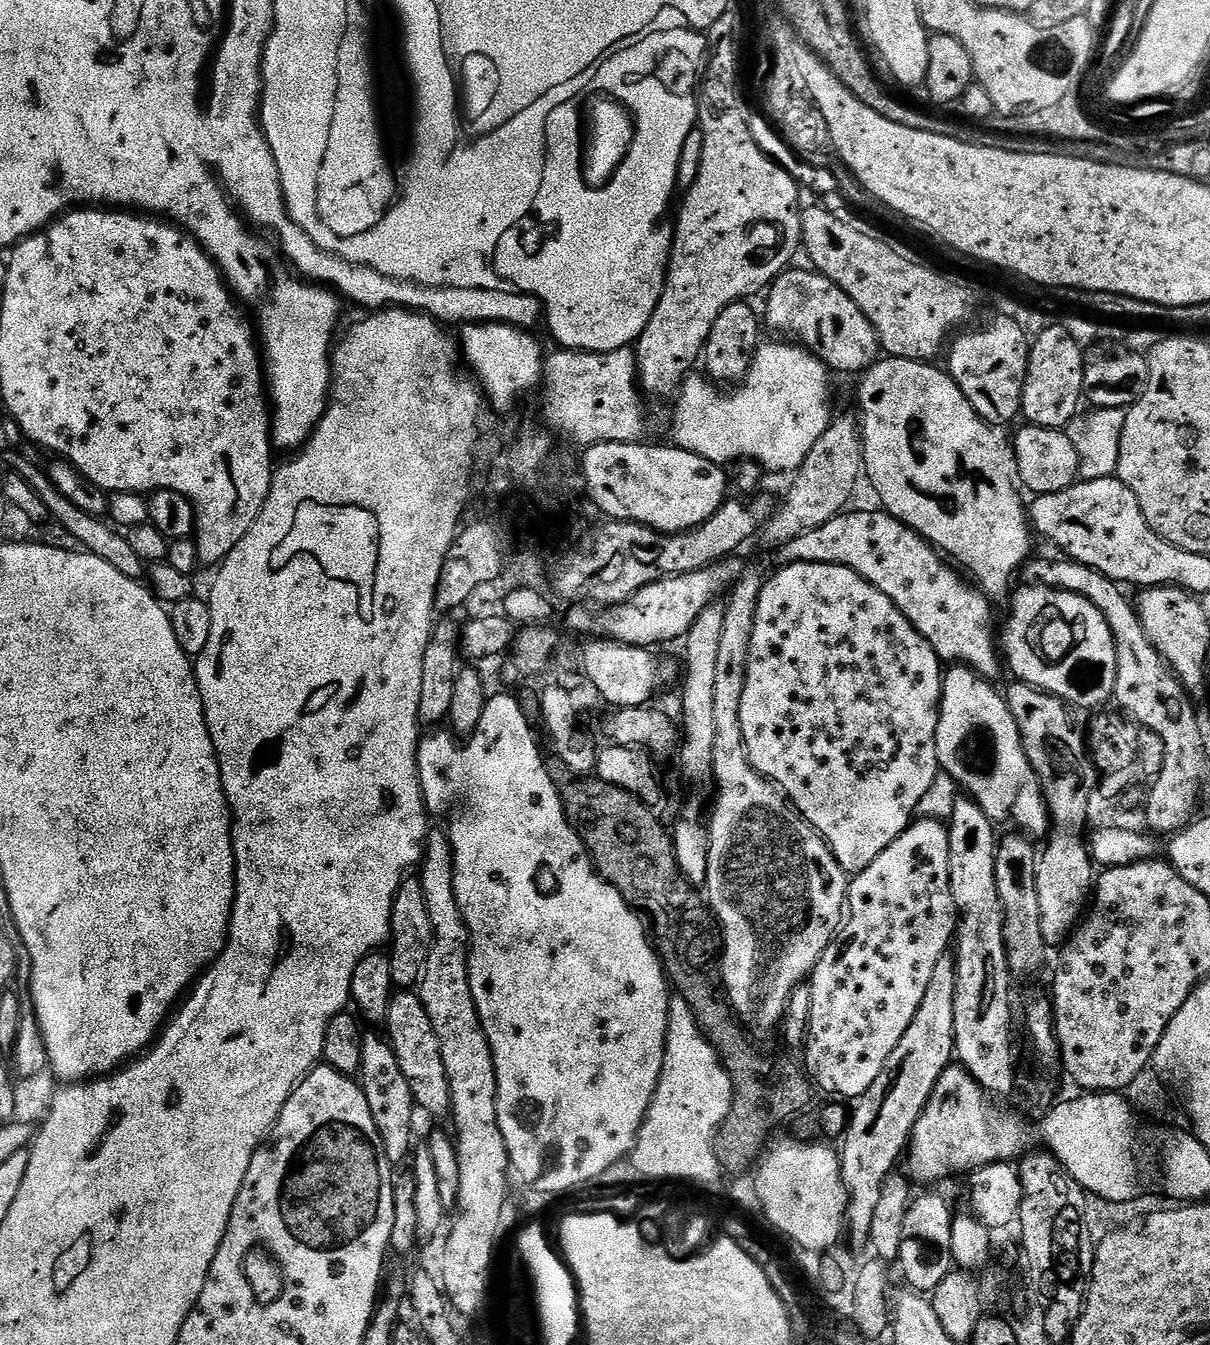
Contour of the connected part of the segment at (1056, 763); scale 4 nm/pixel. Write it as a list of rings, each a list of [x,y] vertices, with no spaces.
[[[1016,682],[1013,685],[1008,709],[1016,719],[1020,744],[1024,747],[1028,765],[1037,776],[1051,816],[1050,835],[1046,840],[1048,845],[1044,852],[1042,848],[1036,862],[1042,938],[1048,946],[1060,946],[1081,923],[1086,905],[1094,892],[1094,861],[1089,841],[1084,836],[1084,827],[1088,824],[1092,787],[1095,789],[1098,784],[1098,771],[1084,753],[1085,737],[1076,733],[1076,728],[1068,717],[1069,705],[1048,692],[1033,688],[1031,684]]]

